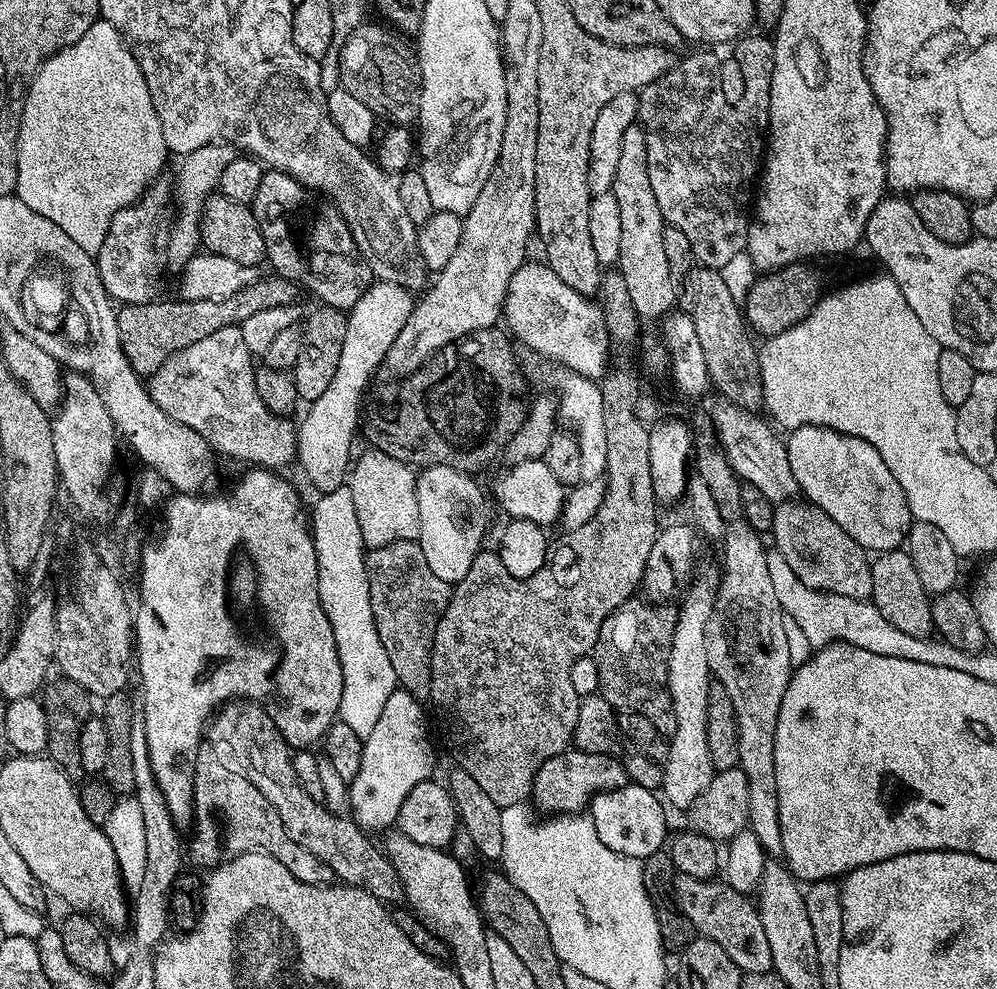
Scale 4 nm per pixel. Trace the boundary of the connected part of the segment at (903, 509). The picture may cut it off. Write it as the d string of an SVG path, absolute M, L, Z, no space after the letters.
M802 426L787 433L786 443L790 470L794 470L794 478L798 482L803 499L830 514L830 518L834 518L834 522L838 522L838 526L842 526L842 530L846 530L846 534L850 534L850 538L858 542L858 546L862 546L869 553L879 554L895 552L905 543L914 523L912 511L898 478L890 474L890 466L882 462L882 454L878 454L878 450L870 446L870 442L854 438L850 434L835 432L832 428Z

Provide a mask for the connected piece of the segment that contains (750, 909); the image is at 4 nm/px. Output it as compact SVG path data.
M677 875L671 895L675 907L696 927L697 933L705 940L718 942L718 946L722 946L722 950L734 958L741 973L772 971L770 941L766 938L766 930L762 930L762 918L757 905L753 901L751 904L748 901L751 899L745 893L734 890L716 878L699 880Z

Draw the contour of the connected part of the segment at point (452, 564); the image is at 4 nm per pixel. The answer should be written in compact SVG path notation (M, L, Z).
M435 464L424 468L416 480L416 497L418 498L418 514L420 515L420 535L418 543L422 554L426 554L426 562L442 582L455 586L462 578L466 578L466 570L470 570L470 562L480 551L484 540L484 531L488 528L488 500L484 492L475 484L473 477L467 472L459 472L450 466Z

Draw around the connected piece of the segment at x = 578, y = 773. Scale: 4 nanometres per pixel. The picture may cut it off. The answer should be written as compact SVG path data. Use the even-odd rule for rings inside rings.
M569 750L554 754L554 758L542 762L532 783L530 800L537 809L540 807L544 814L580 814L591 805L599 792L609 792L626 786L629 782L622 762L613 756Z

